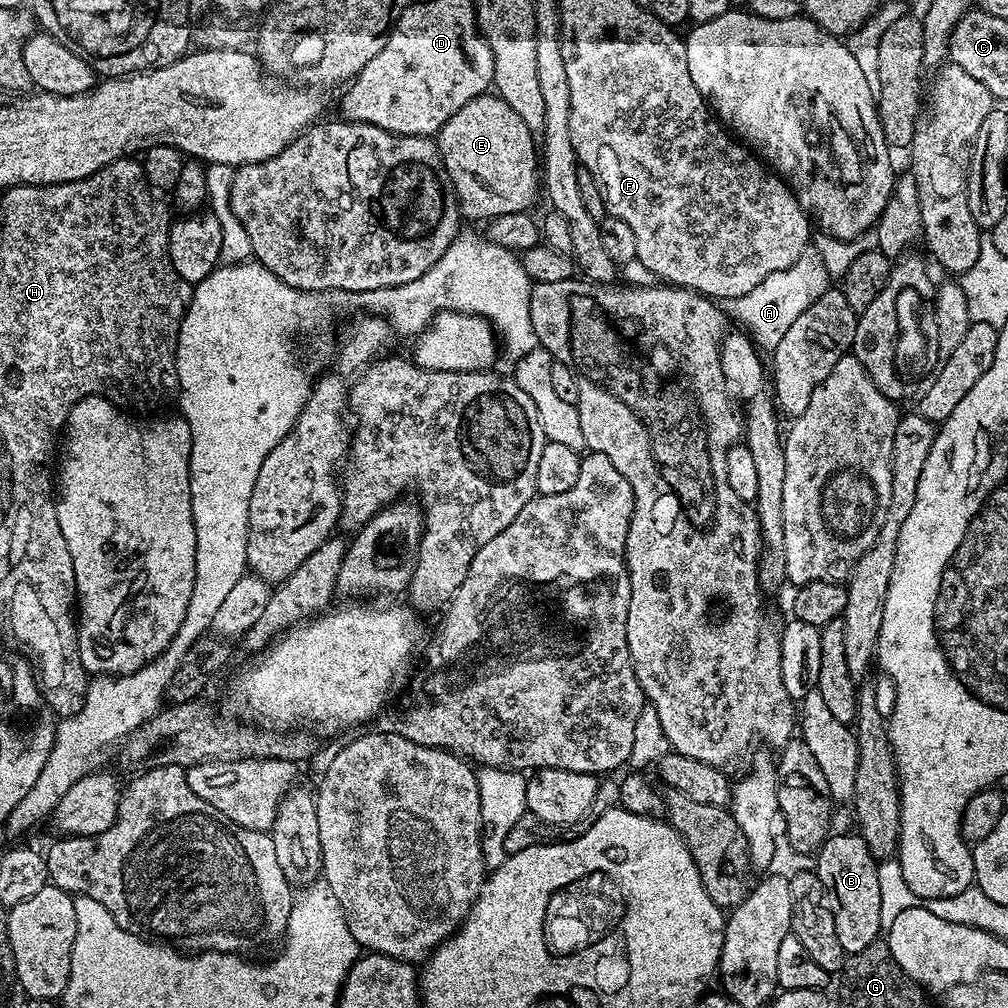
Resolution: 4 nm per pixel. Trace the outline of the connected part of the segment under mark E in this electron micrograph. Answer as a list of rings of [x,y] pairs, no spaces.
[[[475,96],[473,100],[466,102],[466,106],[462,106],[462,110],[458,110],[458,114],[454,114],[441,126],[434,139],[440,160],[456,192],[461,217],[465,221],[490,222],[495,216],[527,212],[533,207],[531,204],[536,200],[536,192],[538,196],[538,185],[542,180],[538,171],[538,140],[530,126],[526,126],[526,122],[522,122],[522,118],[518,118],[518,114],[510,110],[501,96]]]

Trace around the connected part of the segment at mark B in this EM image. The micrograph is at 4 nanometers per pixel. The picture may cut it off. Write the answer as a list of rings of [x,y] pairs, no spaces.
[[[858,834],[852,836],[829,835],[815,853],[816,877],[822,882],[824,892],[828,895],[828,905],[834,914],[834,926],[838,929],[838,942],[842,942],[845,954],[866,950],[881,935],[881,891],[878,886],[878,861],[870,854],[866,842]]]

